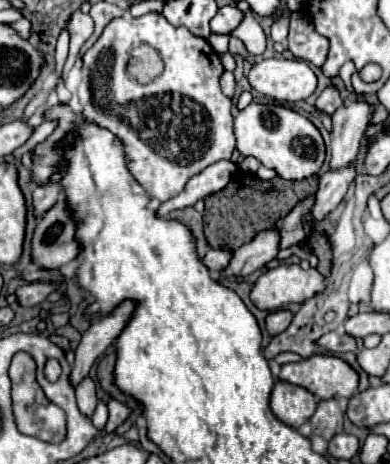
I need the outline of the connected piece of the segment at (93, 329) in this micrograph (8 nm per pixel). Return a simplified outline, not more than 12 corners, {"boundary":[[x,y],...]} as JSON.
{"boundary":[[125,313],[93,321],[75,349],[73,387],[89,375],[95,359],[117,339]]}

